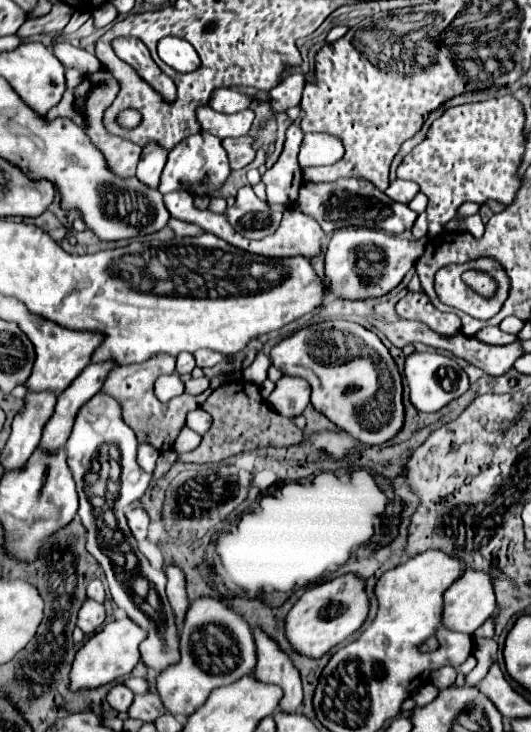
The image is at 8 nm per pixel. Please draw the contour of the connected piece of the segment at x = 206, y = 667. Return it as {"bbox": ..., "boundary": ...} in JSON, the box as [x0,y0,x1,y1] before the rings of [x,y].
{"bbox":[156,598,256,716],"boundary":[[[200,598],[188,608],[180,630],[180,654],[180,662],[168,666],[156,680],[158,694],[174,716],[190,716],[208,700],[214,688],[250,676],[256,668],[256,644],[250,626],[232,608],[214,598]]]}

